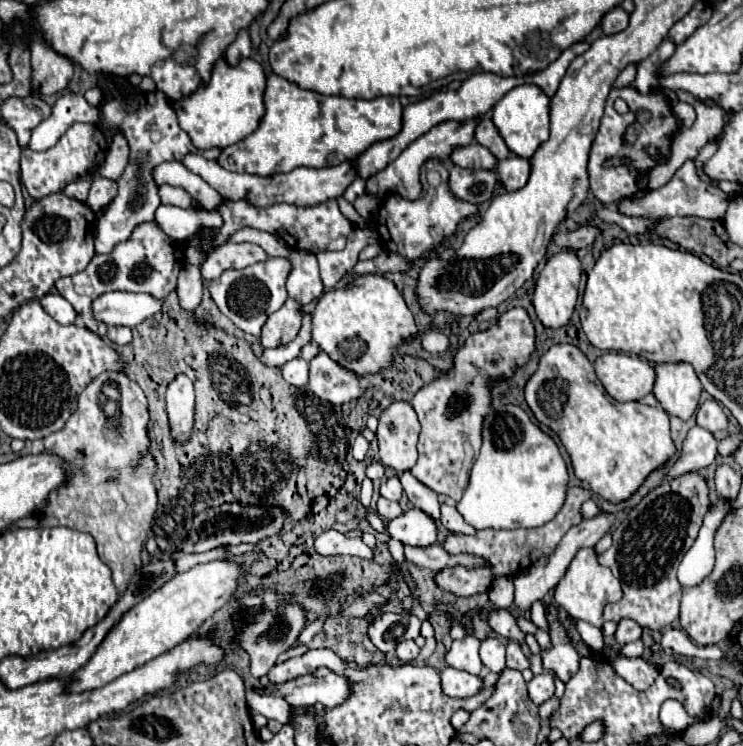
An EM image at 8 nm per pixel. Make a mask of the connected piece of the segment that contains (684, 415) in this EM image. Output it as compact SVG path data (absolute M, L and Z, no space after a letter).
M657 364L653 394L663 410L681 420L689 420L699 404L701 382L689 364Z

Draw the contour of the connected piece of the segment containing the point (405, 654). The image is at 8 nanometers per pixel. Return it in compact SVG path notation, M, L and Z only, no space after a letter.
M403 640L401 644L397 644L397 652L395 654L397 654L399 660L409 664L419 656L419 646L413 640Z

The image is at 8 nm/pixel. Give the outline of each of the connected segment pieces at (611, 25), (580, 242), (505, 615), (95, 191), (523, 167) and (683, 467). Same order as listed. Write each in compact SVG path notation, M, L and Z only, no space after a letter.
M621 6L613 8L611 12L607 12L607 14L603 16L603 22L601 22L601 28L603 28L603 32L605 32L607 36L619 34L619 32L623 32L627 26L629 26L629 14L627 14Z
M579 226L573 232L555 232L553 234L553 244L561 246L561 248L571 248L571 250L579 250L579 248L587 248L597 240L599 230L593 226Z
M501 608L491 610L491 612L487 614L487 624L489 624L491 630L493 630L495 634L499 634L501 638L517 640L517 642L521 644L525 656L531 656L531 652L529 652L529 648L527 648L527 644L525 644L525 634L519 630L519 626L517 626L517 622L515 622L515 618L511 616L509 610L501 610Z
M97 178L89 190L87 206L97 214L105 210L113 202L115 196L117 196L117 182L107 180L107 178Z
M511 156L505 160L499 160L497 164L497 172L501 176L501 182L507 190L521 190L531 174L531 164L525 158L519 156Z
M693 426L685 438L681 458L669 472L669 480L679 474L695 472L699 468L707 468L709 464L713 464L713 458L717 458L717 444L719 440L713 436L713 432L701 426Z

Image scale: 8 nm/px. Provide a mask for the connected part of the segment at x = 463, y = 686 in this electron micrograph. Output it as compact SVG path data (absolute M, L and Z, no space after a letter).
M445 666L441 670L441 690L453 698L469 698L481 690L481 678Z

